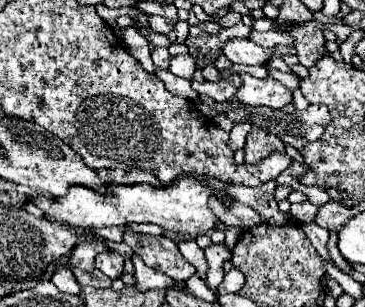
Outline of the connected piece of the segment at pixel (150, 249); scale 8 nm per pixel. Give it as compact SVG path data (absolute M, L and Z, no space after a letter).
M133 230L123 232L123 242L153 270L159 270L173 280L189 280L197 270L179 254L179 248L173 240L165 236L137 234Z

